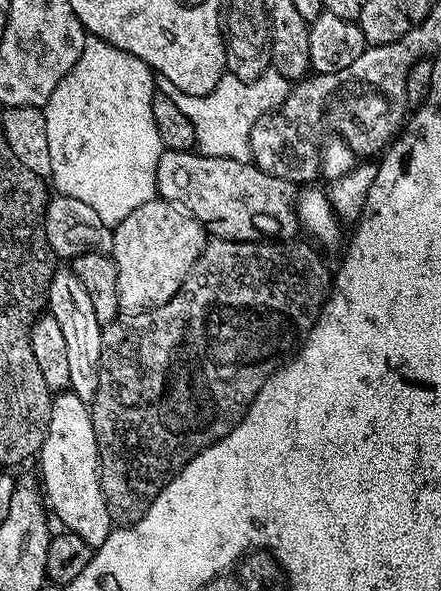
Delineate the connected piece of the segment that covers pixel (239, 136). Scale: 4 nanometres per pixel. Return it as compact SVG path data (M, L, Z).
M270 69L249 83L226 73L221 76L219 85L215 85L215 89L206 95L188 95L178 87L169 87L167 94L175 105L179 105L187 121L191 121L197 138L196 150L200 154L248 163L252 156L249 142L253 127L262 117L278 110L290 90L290 80Z

